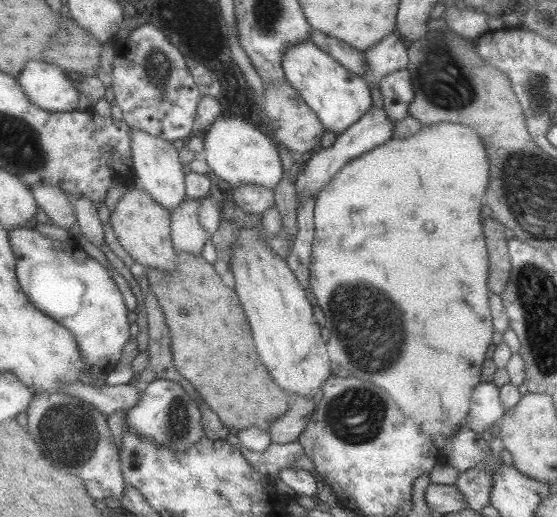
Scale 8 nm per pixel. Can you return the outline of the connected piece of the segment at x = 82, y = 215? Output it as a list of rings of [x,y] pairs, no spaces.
[[[78,194],[71,200],[75,218],[79,225],[81,235],[84,235],[90,243],[94,244],[100,249],[103,242],[102,226],[97,216],[97,207],[93,204],[86,194]]]

